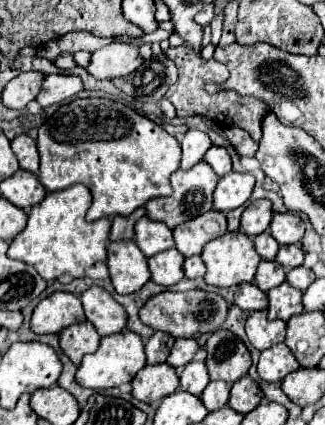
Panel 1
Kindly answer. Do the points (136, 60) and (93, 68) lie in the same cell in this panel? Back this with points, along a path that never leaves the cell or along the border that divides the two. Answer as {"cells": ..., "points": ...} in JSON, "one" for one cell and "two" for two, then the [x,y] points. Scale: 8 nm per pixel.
{"cells":"one","points":[[115,68]]}

